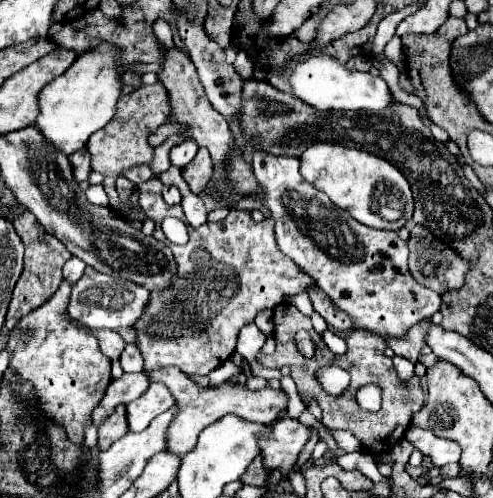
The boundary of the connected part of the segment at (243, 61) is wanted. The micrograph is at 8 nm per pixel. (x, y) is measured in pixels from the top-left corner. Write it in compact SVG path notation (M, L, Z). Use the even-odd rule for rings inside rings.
M239 51L239 53L237 53L237 59L235 59L233 67L235 67L235 71L237 71L243 79L251 79L251 75L253 75L253 63L249 61L249 57L247 57L245 51Z

